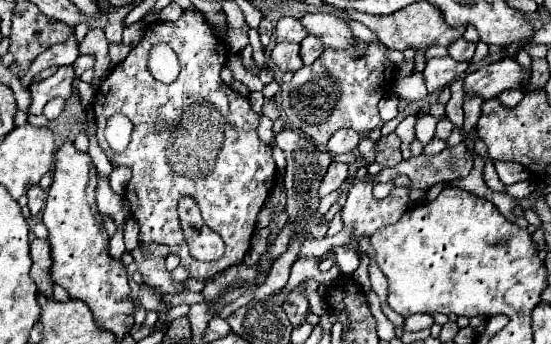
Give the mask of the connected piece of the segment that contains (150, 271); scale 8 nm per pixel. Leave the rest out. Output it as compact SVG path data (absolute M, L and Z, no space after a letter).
M144 245L144 249L134 249L132 257L138 265L138 271L142 275L142 281L150 287L160 287L164 293L180 293L184 289L184 283L174 283L170 279L170 273L164 267L168 255L166 245Z

